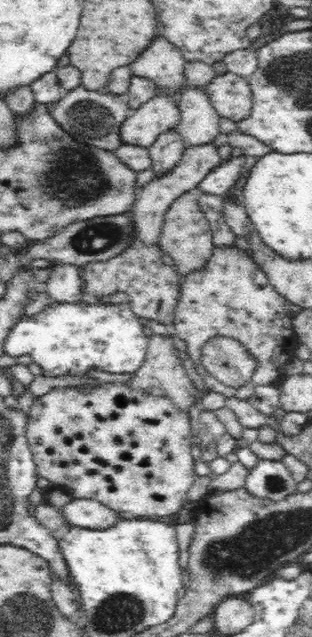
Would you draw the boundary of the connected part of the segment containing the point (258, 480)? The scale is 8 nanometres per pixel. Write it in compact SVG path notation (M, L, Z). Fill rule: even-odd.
M263 458L249 470L245 483L250 494L272 501L281 501L296 493L296 486L290 469L284 463Z

